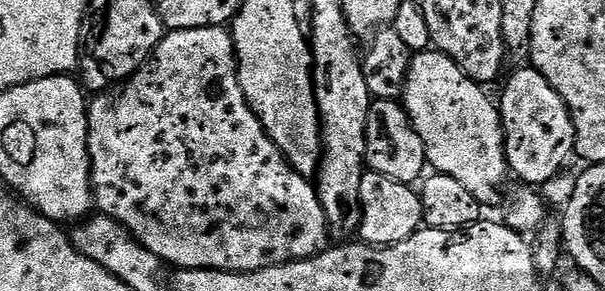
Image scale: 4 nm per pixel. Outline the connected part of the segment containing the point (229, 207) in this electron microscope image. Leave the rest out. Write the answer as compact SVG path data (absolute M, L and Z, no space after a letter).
M205 27L204 29L184 29L183 31L167 30L150 55L148 62L135 75L117 89L95 94L89 100L86 116L88 117L88 149L90 150L90 183L94 187L94 202L97 210L101 214L115 219L124 229L128 229L131 237L140 245L144 245L144 249L156 253L156 257L160 257L163 264L169 265L171 268L174 266L174 269L185 269L187 271L259 271L269 267L279 267L285 263L295 263L297 259L310 259L327 246L328 228L322 202L318 196L318 188L307 176L296 173L296 169L290 167L290 162L282 156L278 146L268 137L264 125L260 125L256 113L252 113L252 109L238 84L238 61L234 57L234 36L226 27Z

